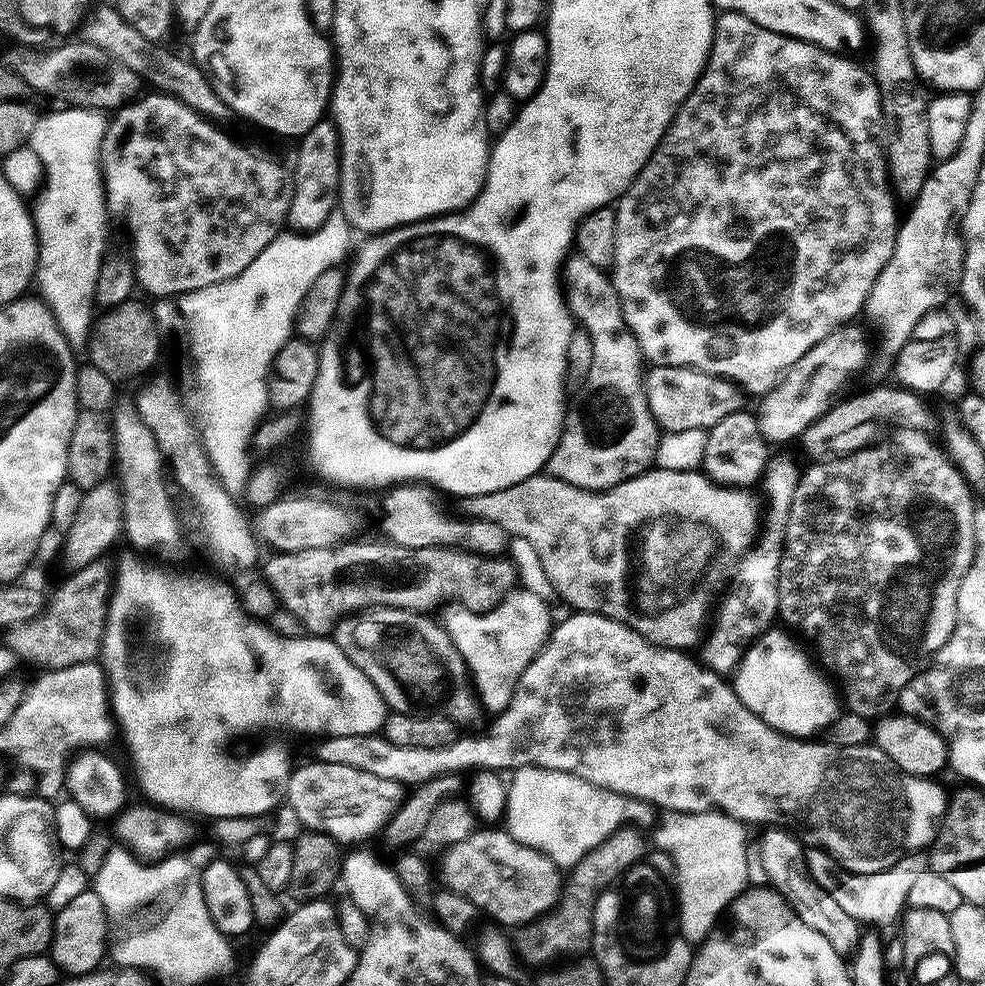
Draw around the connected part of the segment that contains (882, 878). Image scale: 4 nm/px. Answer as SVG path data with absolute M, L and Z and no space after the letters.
M813 847L806 851L806 866L814 882L834 894L834 898L838 898L838 902L842 902L842 906L846 906L850 914L854 914L854 918L858 918L858 922L862 922L862 926L866 926L873 934L883 934L891 928L893 931L899 925L902 910L906 910L906 905L910 902L915 884L930 869L927 851L921 850L898 858L898 862L886 866L886 870L878 874L857 878L842 870L842 866L831 860L823 849Z

